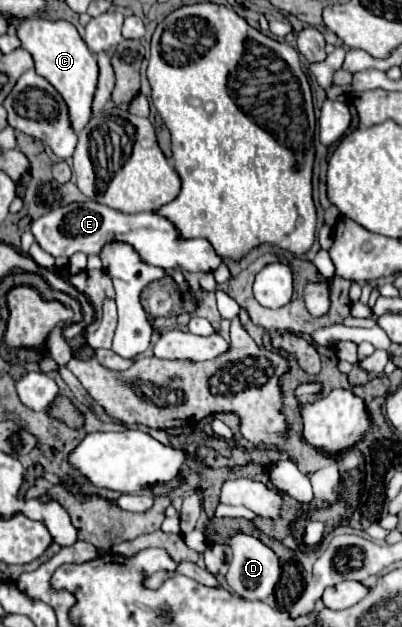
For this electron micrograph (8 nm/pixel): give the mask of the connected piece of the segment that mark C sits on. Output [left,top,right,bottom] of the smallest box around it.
[17,16,99,132]

